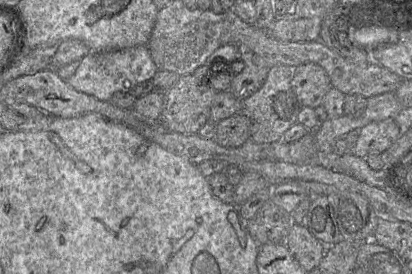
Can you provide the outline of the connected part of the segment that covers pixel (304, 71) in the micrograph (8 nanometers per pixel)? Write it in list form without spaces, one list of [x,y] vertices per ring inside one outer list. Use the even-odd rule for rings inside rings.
[[[309,62],[295,68],[292,89],[301,107],[315,109],[322,105],[331,88],[331,80],[320,65]]]

